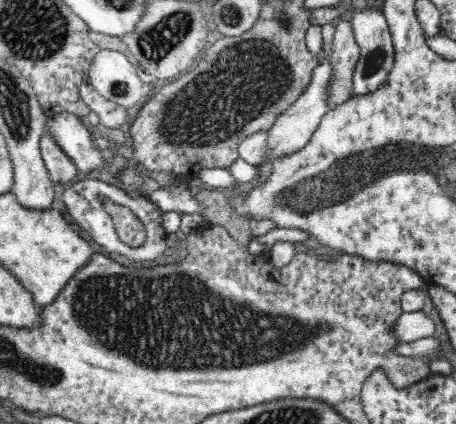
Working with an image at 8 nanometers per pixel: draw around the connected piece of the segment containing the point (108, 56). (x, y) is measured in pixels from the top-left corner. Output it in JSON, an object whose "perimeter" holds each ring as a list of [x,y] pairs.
{"perimeter":[[[100,49],[88,66],[86,80],[100,93],[102,98],[125,109],[140,102],[143,96],[148,96],[148,86],[142,82],[136,73],[136,67],[128,60],[124,53]]]}

